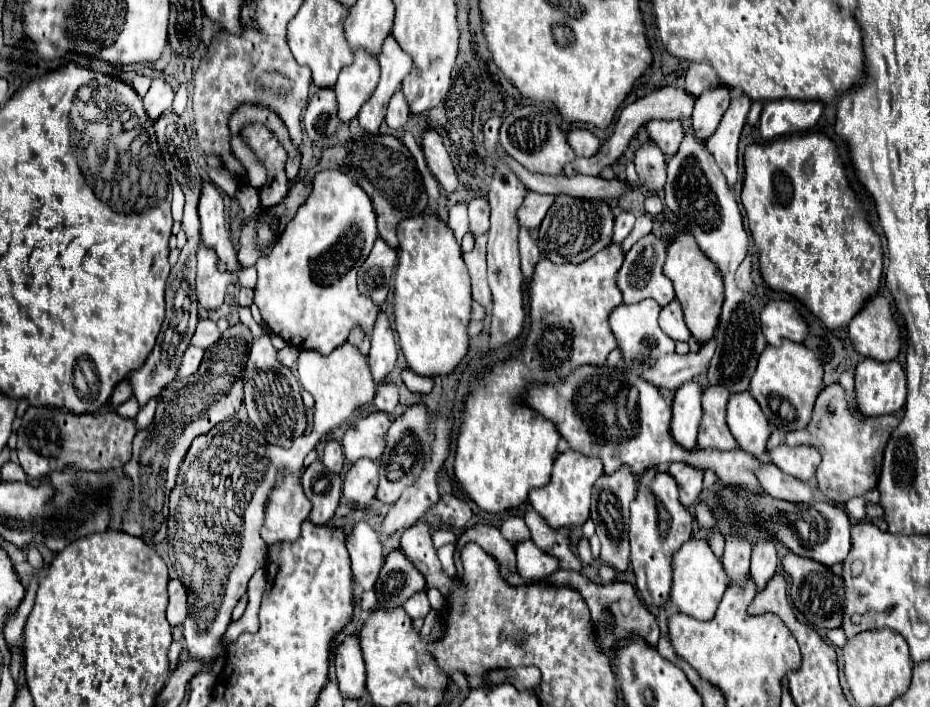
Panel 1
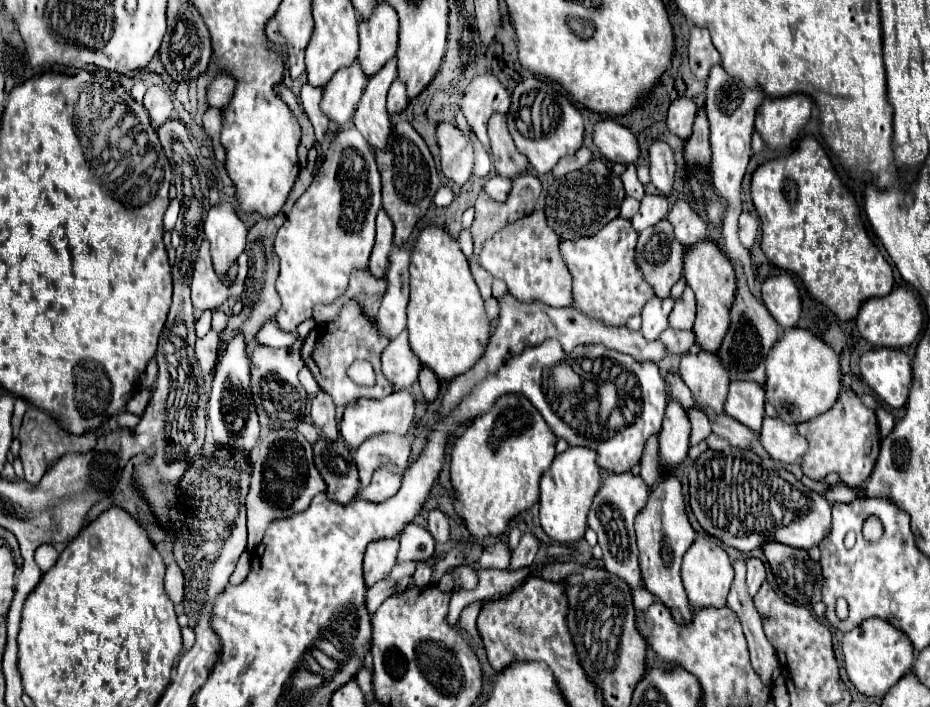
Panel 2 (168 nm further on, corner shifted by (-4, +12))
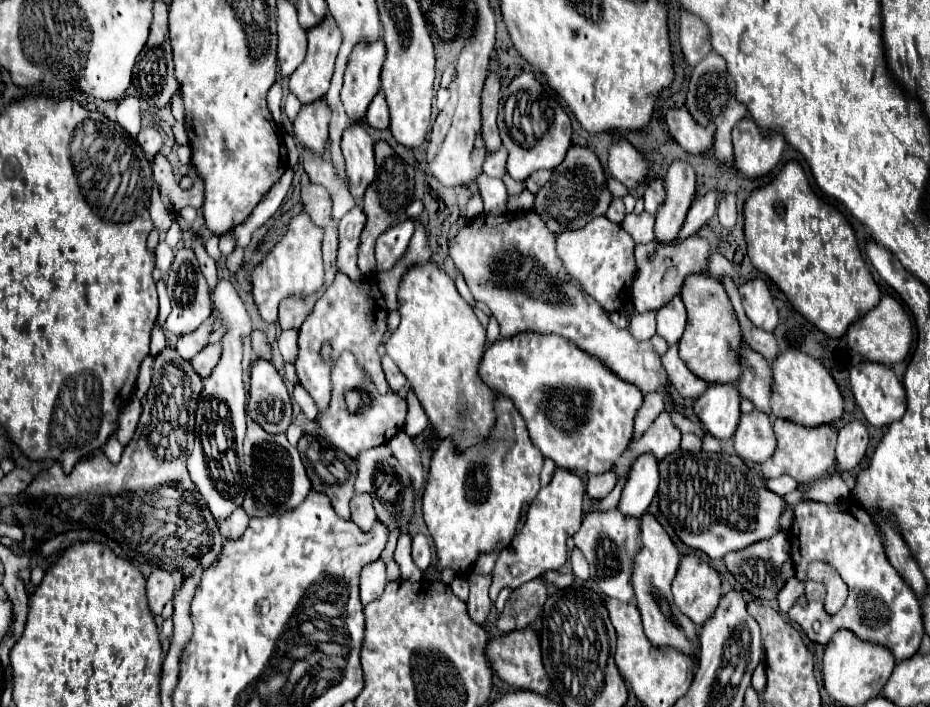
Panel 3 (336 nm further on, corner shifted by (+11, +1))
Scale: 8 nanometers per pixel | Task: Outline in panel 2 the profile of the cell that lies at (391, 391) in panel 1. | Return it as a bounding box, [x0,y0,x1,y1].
[382,330,420,390]

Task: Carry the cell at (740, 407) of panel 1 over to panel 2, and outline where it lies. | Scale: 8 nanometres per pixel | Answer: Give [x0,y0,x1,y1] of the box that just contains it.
[724,382,764,432]

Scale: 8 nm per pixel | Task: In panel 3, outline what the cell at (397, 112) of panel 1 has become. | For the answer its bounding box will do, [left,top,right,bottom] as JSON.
[367,91,389,129]

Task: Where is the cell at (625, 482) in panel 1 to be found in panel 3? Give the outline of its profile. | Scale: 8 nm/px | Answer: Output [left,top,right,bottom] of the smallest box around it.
[573,509,641,603]

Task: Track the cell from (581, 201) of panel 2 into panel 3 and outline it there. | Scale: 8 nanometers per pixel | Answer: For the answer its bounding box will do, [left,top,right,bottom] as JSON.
[535,145,611,233]

